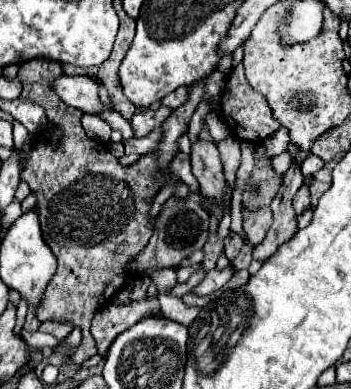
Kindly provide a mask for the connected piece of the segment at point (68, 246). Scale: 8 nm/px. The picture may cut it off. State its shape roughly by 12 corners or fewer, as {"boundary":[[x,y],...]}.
{"boundary":[[58,62],[20,64],[20,100],[62,128],[22,180],[58,270],[38,320],[90,320],[152,236],[152,154],[120,166],[50,88]]}

